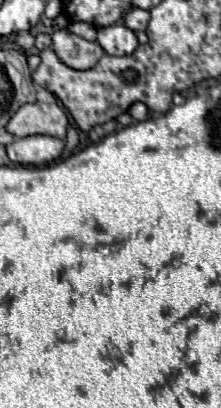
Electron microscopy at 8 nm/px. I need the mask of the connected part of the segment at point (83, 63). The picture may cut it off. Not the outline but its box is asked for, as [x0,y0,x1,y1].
[52,28,104,70]

